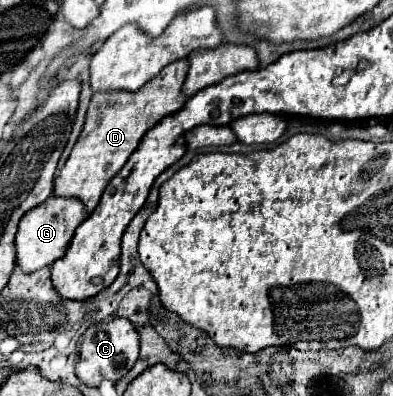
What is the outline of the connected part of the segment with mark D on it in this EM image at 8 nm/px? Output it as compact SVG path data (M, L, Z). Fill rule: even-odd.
M176 61L170 63L158 77L148 81L138 93L130 91L110 91L110 93L94 93L88 111L86 121L82 127L82 133L76 141L76 145L70 151L70 157L66 159L64 167L58 171L54 179L54 197L74 197L84 203L84 209L90 213L104 193L110 179L124 167L132 151L138 147L140 139L146 131L150 131L154 125L158 125L164 117L176 113L186 103L186 97L180 93L180 87L184 83L188 69L188 61Z

